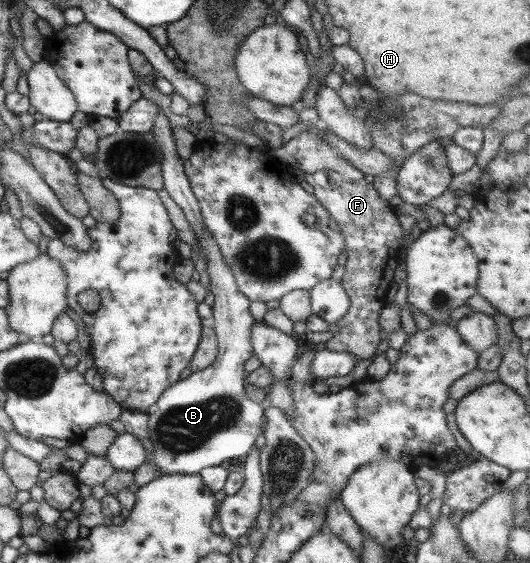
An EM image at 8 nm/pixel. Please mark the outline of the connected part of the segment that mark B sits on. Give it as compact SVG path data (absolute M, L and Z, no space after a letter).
M158 107L150 131L153 131L153 139L155 139L157 149L161 149L161 153L163 153L163 162L161 162L162 189L177 204L177 207L181 208L195 239L198 239L198 243L206 256L205 263L207 264L207 274L209 274L210 291L214 298L210 307L212 310L210 324L216 335L217 356L206 369L191 373L186 379L167 386L167 389L163 390L154 405L149 407L147 410L147 431L149 431L149 441L153 445L153 451L151 451L151 455L147 455L144 463L149 463L155 469L159 469L161 476L173 475L173 473L195 475L203 467L219 466L224 461L233 461L239 459L239 457L245 457L254 446L255 437L262 433L261 416L265 411L261 409L259 403L250 401L245 395L244 388L244 376L246 375L244 364L253 353L253 347L251 347L251 341L249 341L249 332L251 332L251 326L255 321L248 311L250 302L237 290L231 271L220 257L218 248L210 239L208 231L204 229L203 217L201 217L197 200L191 191L187 176L184 174L182 159L177 158L169 121Z

